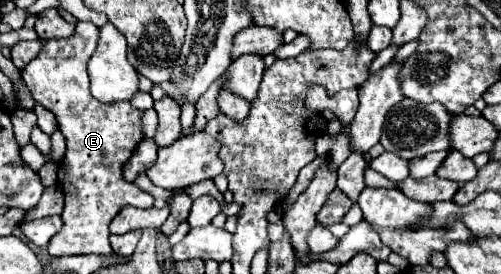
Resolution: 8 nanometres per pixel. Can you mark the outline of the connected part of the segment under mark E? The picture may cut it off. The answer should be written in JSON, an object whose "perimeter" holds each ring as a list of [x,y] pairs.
{"perimeter":[[[77,22],[75,34],[61,40],[45,40],[43,50],[37,54],[35,60],[31,60],[23,70],[21,76],[31,90],[31,96],[37,104],[51,110],[57,118],[59,130],[65,136],[67,142],[67,154],[59,164],[57,170],[57,184],[65,192],[65,210],[61,214],[65,226],[49,240],[49,256],[75,256],[75,254],[115,254],[109,244],[109,224],[117,216],[117,212],[123,206],[135,206],[137,208],[153,208],[153,196],[137,188],[135,184],[127,182],[123,178],[123,164],[129,160],[131,152],[137,148],[137,144],[143,140],[141,132],[141,110],[133,108],[129,102],[113,102],[103,104],[93,98],[89,92],[89,76],[87,76],[87,62],[97,46],[97,26],[91,22]]]}

